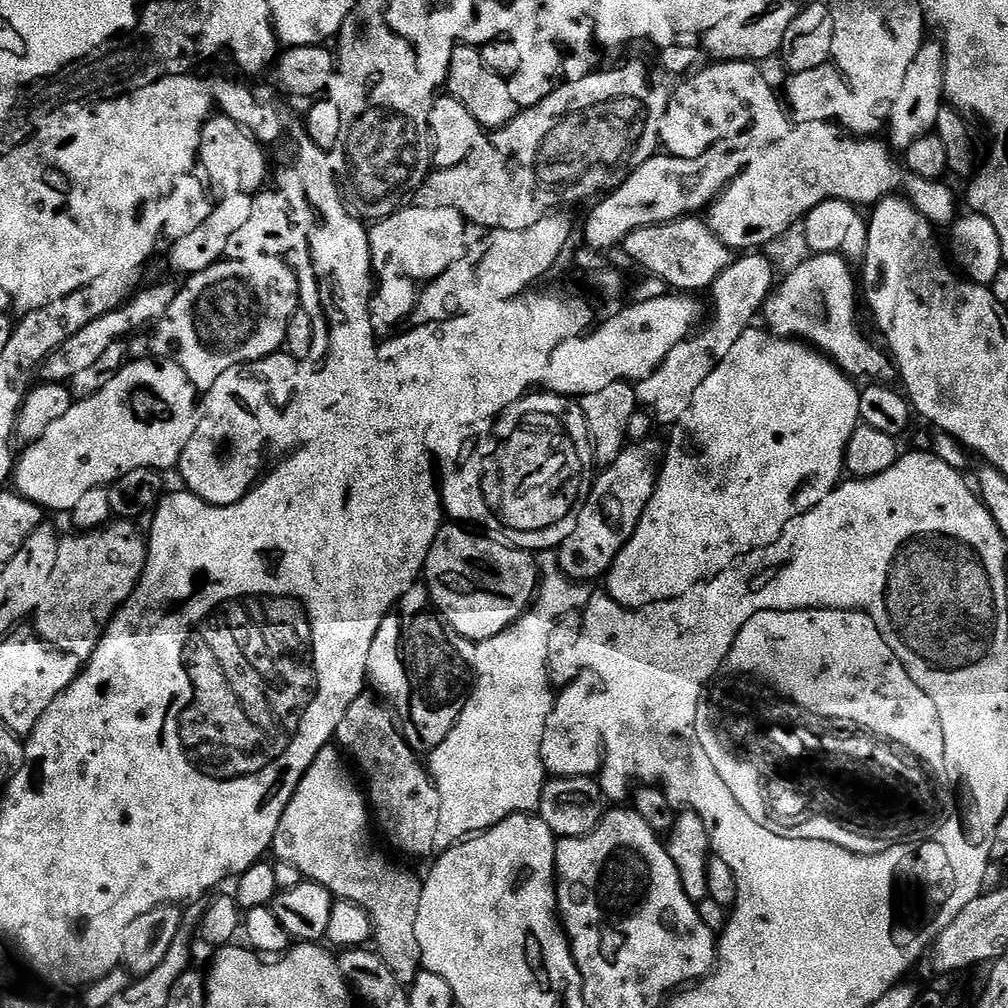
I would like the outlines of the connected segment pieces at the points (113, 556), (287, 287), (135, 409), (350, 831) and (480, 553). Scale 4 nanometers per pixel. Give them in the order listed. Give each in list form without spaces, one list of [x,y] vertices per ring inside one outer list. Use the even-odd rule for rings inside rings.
[[[113,519],[91,531],[73,531],[73,536],[66,534],[59,537],[57,558],[54,570],[50,570],[50,580],[38,602],[34,613],[36,620],[35,635],[49,648],[75,656],[77,660],[87,661],[94,654],[98,642],[103,638],[108,623],[117,610],[124,607],[130,594],[136,589],[140,575],[144,573],[144,564],[148,560],[148,545],[145,533],[135,528],[131,519]]]
[[[266,255],[262,260],[252,260],[252,264],[234,264],[224,258],[200,273],[189,275],[183,282],[184,289],[171,297],[166,315],[156,326],[152,344],[156,347],[157,357],[181,363],[194,374],[191,378],[197,384],[207,385],[232,366],[252,364],[254,356],[259,358],[266,352],[274,354],[285,347],[287,327],[300,308],[300,287],[293,267],[284,258]],[[172,340],[184,340],[184,348],[172,344]]]
[[[154,358],[146,360],[129,359],[91,396],[77,399],[70,410],[66,410],[38,439],[31,441],[24,453],[19,453],[14,464],[15,491],[43,510],[71,513],[81,501],[82,494],[95,488],[111,485],[111,478],[117,473],[130,474],[139,468],[165,470],[175,469],[182,458],[182,450],[190,438],[194,438],[197,416],[192,409],[192,389],[182,371],[176,367],[159,368]]]
[[[329,746],[323,748],[319,754],[314,758],[314,762],[310,766],[310,770],[306,770],[306,774],[298,782],[298,790],[294,790],[294,794],[290,798],[290,802],[286,806],[286,810],[282,814],[282,822],[278,822],[278,830],[272,839],[271,851],[276,852],[275,859],[282,863],[289,863],[299,870],[304,880],[313,880],[316,884],[326,886],[326,890],[332,892],[336,900],[349,900],[358,906],[362,906],[362,910],[366,910],[366,914],[372,923],[372,940],[374,941],[375,951],[379,952],[382,962],[386,962],[386,966],[390,970],[390,974],[394,974],[394,978],[398,978],[398,982],[405,986],[414,982],[414,978],[422,970],[420,962],[420,947],[418,946],[418,934],[416,933],[416,923],[418,922],[418,906],[422,902],[422,890],[424,885],[421,877],[416,877],[414,873],[408,868],[403,868],[400,864],[395,864],[392,860],[387,860],[378,849],[372,845],[373,829],[362,828],[362,826],[370,826],[370,805],[366,799],[365,793],[362,791],[359,783],[355,786],[350,786],[351,780],[346,780],[342,774],[340,767],[344,764],[338,764],[338,758],[342,755],[341,749],[336,746]]]
[[[456,522],[445,523],[436,536],[422,576],[425,581],[428,579],[426,587],[433,605],[446,621],[447,627],[453,633],[456,631],[458,635],[472,640],[471,642],[479,642],[502,634],[502,630],[509,628],[523,612],[528,611],[538,591],[538,564],[533,553],[524,551],[523,547],[511,548],[508,544],[491,540],[488,537],[491,535],[475,536],[472,532],[475,531]]]

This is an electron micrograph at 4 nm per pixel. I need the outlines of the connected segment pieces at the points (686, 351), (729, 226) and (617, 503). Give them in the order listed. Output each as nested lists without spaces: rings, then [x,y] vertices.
[[[744,254],[733,259],[728,269],[713,282],[712,321],[705,323],[696,335],[688,337],[678,346],[670,350],[663,362],[646,379],[635,385],[637,403],[647,411],[652,412],[655,419],[667,426],[679,425],[680,420],[689,412],[693,404],[694,394],[706,378],[730,354],[730,349],[747,328],[753,327],[752,320],[761,315],[765,302],[772,294],[772,289],[778,280],[778,272],[763,254]]]
[[[810,122],[812,128],[798,124],[800,132],[788,136],[776,152],[769,148],[753,164],[741,170],[737,177],[725,186],[724,191],[712,201],[706,212],[706,221],[713,233],[733,250],[760,250],[783,231],[799,225],[806,216],[813,213],[819,204],[827,200],[845,200],[855,206],[875,206],[888,196],[902,193],[933,226],[951,225],[957,219],[956,200],[944,182],[933,182],[915,176],[903,163],[892,157],[893,149],[880,138],[861,138],[849,134],[836,122]]]
[[[645,438],[639,441],[638,446],[625,447],[624,451],[618,454],[618,458],[613,464],[607,465],[601,471],[604,473],[593,482],[592,489],[589,492],[587,489],[586,499],[580,508],[578,526],[574,528],[570,538],[566,538],[566,542],[561,544],[558,549],[560,569],[572,577],[573,580],[577,582],[599,581],[596,579],[599,576],[601,579],[607,573],[608,569],[612,567],[614,558],[624,549],[626,542],[630,542],[630,538],[634,534],[634,530],[638,526],[638,522],[656,489],[658,469],[662,463],[661,452],[662,444],[659,444],[656,438]]]

